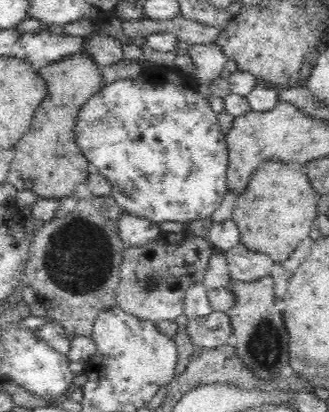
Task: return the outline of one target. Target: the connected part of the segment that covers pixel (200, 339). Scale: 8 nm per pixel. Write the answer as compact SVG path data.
M214 310L208 316L189 319L186 327L195 348L224 346L232 334L229 316Z

